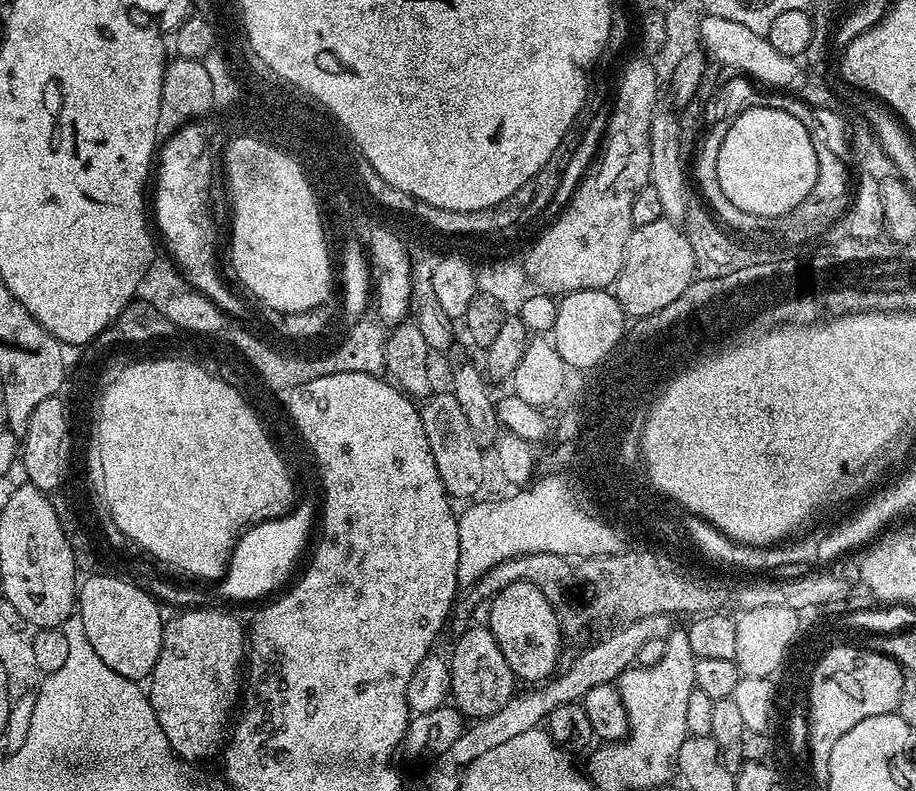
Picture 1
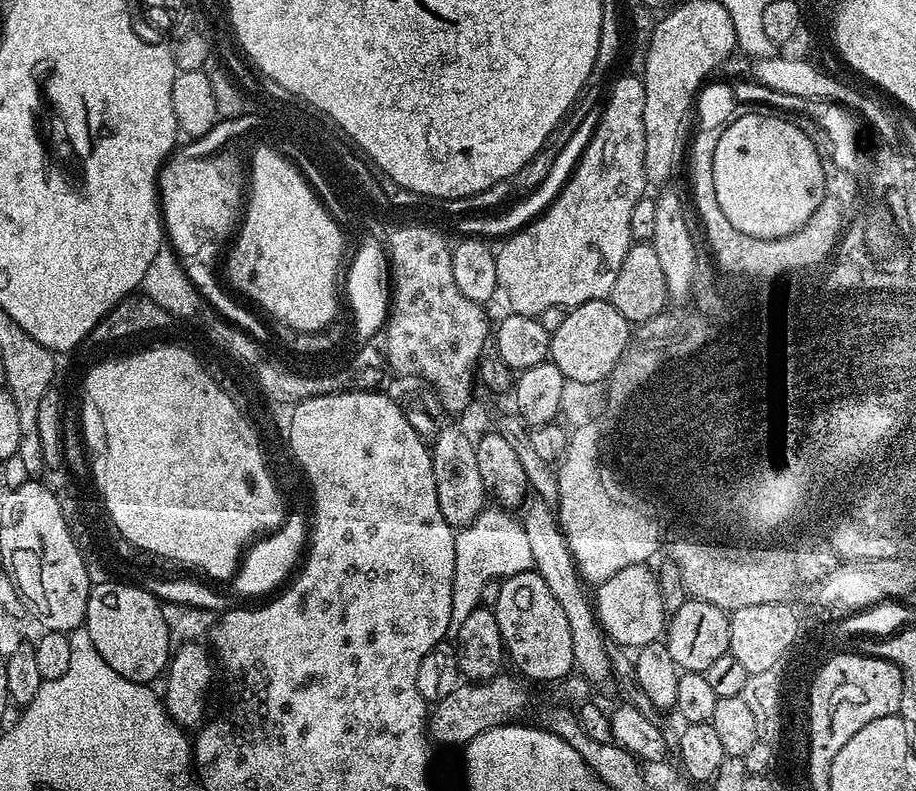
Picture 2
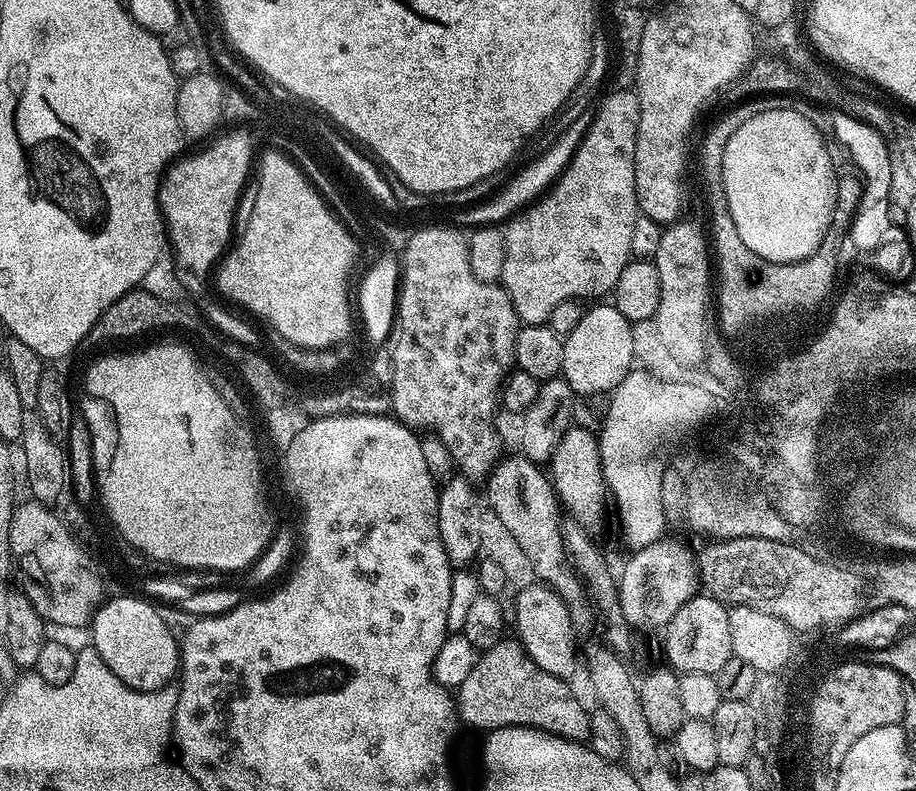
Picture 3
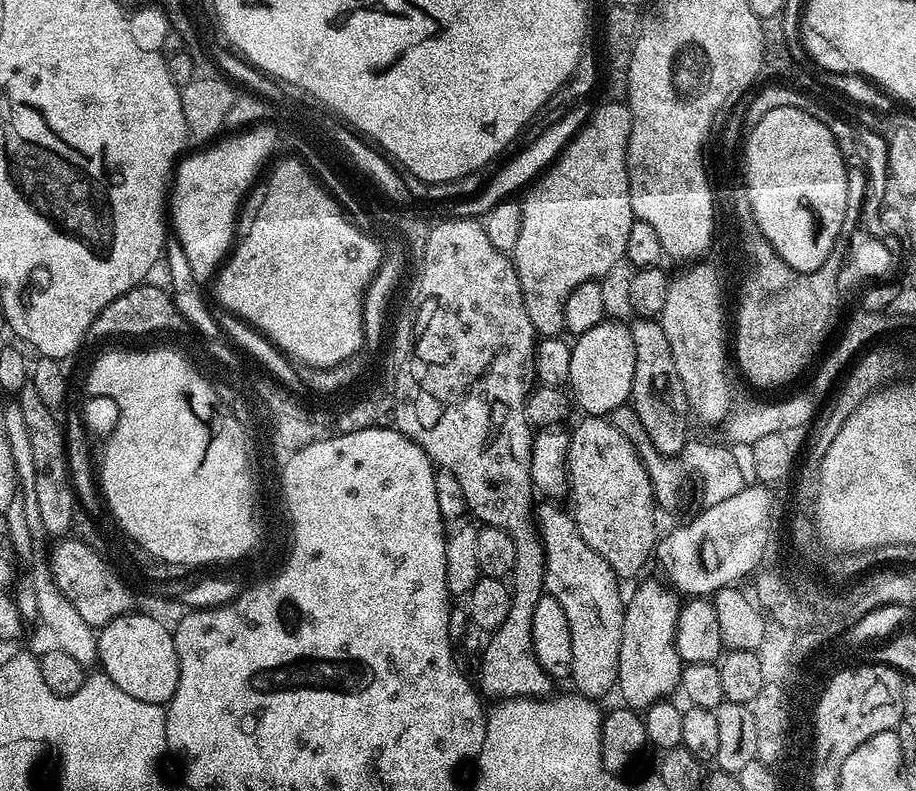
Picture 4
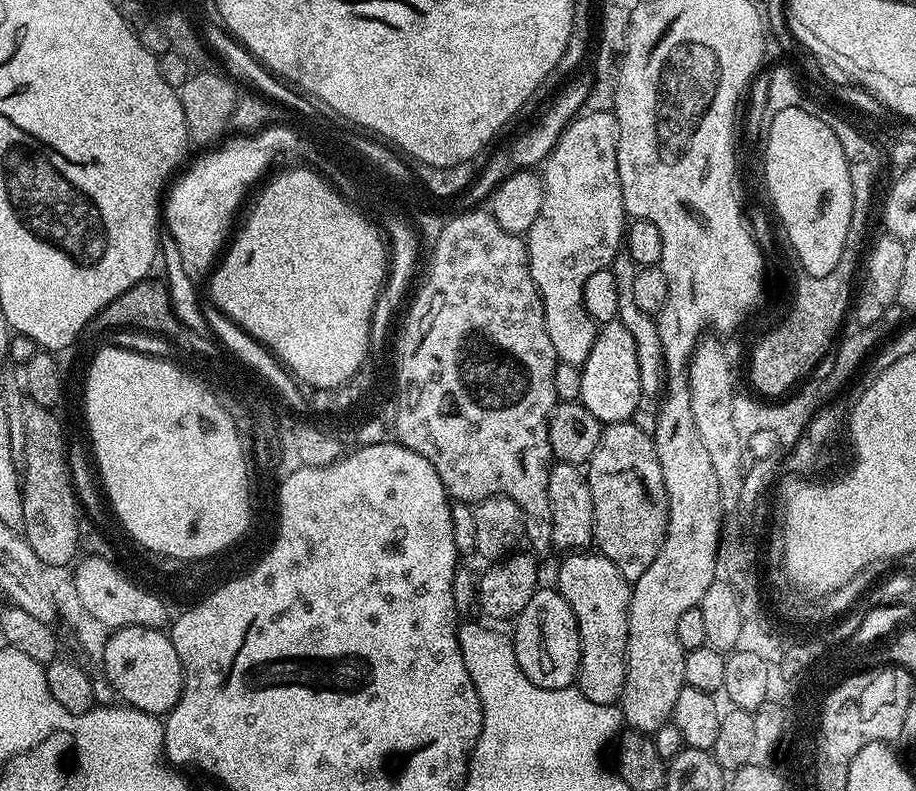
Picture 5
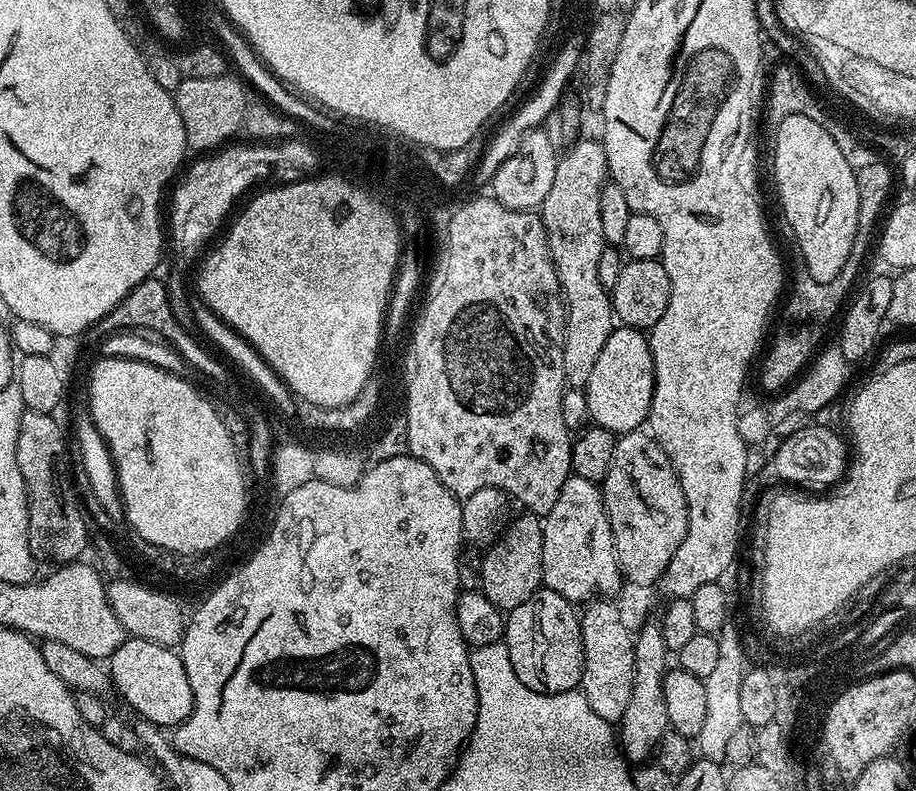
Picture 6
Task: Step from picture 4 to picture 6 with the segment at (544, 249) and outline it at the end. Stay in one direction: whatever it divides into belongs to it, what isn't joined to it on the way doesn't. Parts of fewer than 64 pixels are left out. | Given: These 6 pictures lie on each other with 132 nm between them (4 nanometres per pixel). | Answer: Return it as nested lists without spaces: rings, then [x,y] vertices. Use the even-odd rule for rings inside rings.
[[[581,138],[557,159],[554,183],[538,209],[548,239],[548,253],[558,274],[564,298],[564,379],[571,387],[587,385],[594,362],[606,346],[614,327],[612,297],[598,278],[598,258],[602,258],[604,227],[600,195],[609,179],[603,143]]]

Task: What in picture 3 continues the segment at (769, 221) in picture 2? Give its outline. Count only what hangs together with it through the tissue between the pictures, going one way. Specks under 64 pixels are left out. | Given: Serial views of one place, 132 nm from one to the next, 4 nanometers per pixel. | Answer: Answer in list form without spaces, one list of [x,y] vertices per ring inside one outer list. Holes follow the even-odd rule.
[[[779,108],[754,114],[750,122],[742,122],[730,142],[726,142],[726,154],[722,158],[724,197],[728,212],[738,226],[738,234],[754,254],[779,264],[793,264],[812,256],[824,241],[836,205],[836,178],[838,168],[832,165],[832,156],[824,145],[826,136],[801,119],[798,110]]]

